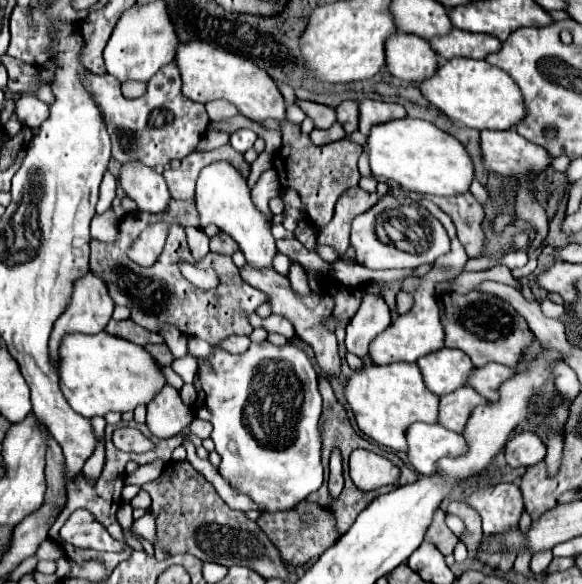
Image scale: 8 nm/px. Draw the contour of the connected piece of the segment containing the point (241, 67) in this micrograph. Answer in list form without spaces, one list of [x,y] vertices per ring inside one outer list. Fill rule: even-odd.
[[[190,41],[186,45],[180,45],[176,51],[176,63],[182,75],[182,93],[198,103],[208,103],[214,99],[226,99],[232,105],[236,105],[238,113],[252,121],[266,121],[286,119],[286,103],[282,93],[278,91],[274,79],[254,65],[252,61],[238,57],[234,53],[228,53],[224,49],[216,49],[202,41]]]

